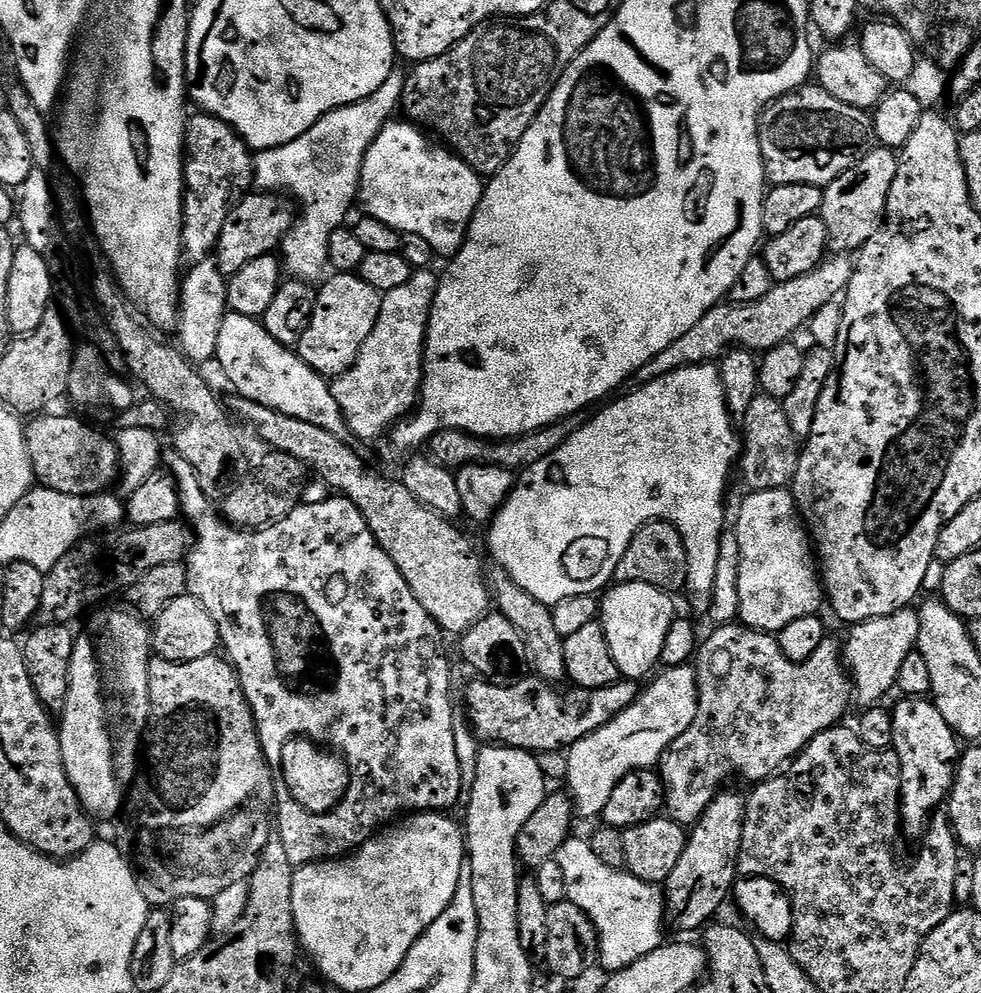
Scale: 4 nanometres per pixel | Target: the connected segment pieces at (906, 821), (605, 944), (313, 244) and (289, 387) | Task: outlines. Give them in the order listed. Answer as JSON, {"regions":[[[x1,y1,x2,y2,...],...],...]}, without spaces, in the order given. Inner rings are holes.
{"regions":[[[904,698,901,704,892,712,892,725,894,726,894,751,900,760,900,806,902,809,902,824,905,829,912,832,923,833,926,821,933,815,936,807,943,805,952,791,952,783,956,780,956,769,962,755,959,748,958,737,953,732,946,718,938,714,935,704,928,698]],[[587,839,576,844,576,862,582,868,596,868,596,912,594,923,598,937,598,961,609,973,621,972,629,968,638,958,646,954,654,954,654,950,665,943,664,924,666,925,666,900,661,889,654,884,647,884,634,878,628,871,621,870,611,863,604,863,601,857,595,854]],[[400,66,393,67,390,78,386,78,384,85,374,90,370,98,328,112,315,126,306,130,306,134,294,138,294,142,286,146,255,153,255,187,268,194,287,194,302,209,298,223,284,237,282,245,282,264,287,275,288,272,292,275,289,277,300,282,313,282,325,275,324,268,329,267,330,238,334,230,347,221,344,219,352,203,357,203,360,171,368,148,376,141,385,124,397,115,408,78,407,71,403,72]],[[229,311,218,336,214,360,215,363,220,363,225,378,232,383,231,391,235,395,250,398,270,410,278,410,278,414,286,414,290,418,310,422,310,426,322,426,322,430,328,430,330,434,343,440,349,439,348,423,345,422,342,410,334,398,331,383,320,373,315,372,293,349,282,346,282,342,274,342,274,338,270,338,270,334,257,317,243,316]]]}

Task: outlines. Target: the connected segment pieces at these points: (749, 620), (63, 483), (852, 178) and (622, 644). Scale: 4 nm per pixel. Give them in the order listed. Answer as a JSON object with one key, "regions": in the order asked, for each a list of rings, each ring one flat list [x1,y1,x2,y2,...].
{"regions":[[[789,489,748,494,734,527,739,542,739,619,745,627,779,633,798,618,817,615,824,604,823,583,807,525]],[[41,414,29,419,24,437,30,454,33,477,43,487,58,490,67,496,98,496,117,483,120,471,120,450,110,435,103,436,96,428,83,424,76,416]],[[877,146,867,152,850,170,824,188,819,215,826,222,828,246,836,254,856,254,878,234,888,214,890,186,898,175,899,155,893,149]],[[620,582,603,593,598,622,604,627,606,642,610,642,610,654,614,654,614,662,625,681,651,677,657,671,660,655,666,646,666,634,670,634,672,621,678,616,672,600,675,599,669,593,646,582]]]}

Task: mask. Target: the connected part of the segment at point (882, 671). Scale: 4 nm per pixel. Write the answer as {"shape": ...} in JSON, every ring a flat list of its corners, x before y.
{"shape":[[909,606,889,616,853,624,847,631,848,645,843,645,842,652,854,681,855,699,860,699,864,706,875,705,883,701,880,699,888,691,896,688,898,669,902,667,902,662,906,662,906,654,917,651,920,613,915,607]]}

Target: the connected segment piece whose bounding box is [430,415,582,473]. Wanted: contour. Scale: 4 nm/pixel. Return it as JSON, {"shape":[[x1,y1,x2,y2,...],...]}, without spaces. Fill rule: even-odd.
{"shape":[[579,415,569,416,568,419,560,421,558,424,551,424,549,428,543,428,537,432,531,432,529,436,518,436,515,440,483,440,480,436,472,436,469,432,459,432,457,428,446,428,443,432,437,432,430,441,431,459,437,464,441,464,443,468,449,470,459,470,467,467,468,464,485,464,486,466,494,466,497,464,499,468,509,468,511,472,519,473,521,470,527,470,534,467,538,462,542,462,542,458,550,458,550,454,554,454,554,450,558,450,564,445,564,441,582,426,582,420]]}

